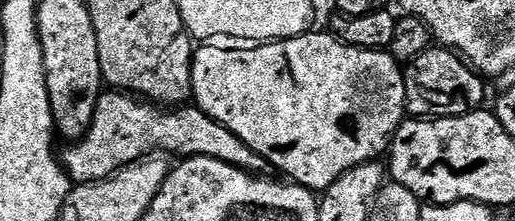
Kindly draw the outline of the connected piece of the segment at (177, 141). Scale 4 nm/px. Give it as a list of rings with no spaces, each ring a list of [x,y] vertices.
[[[105,91],[97,100],[95,107],[95,119],[87,131],[87,135],[81,141],[72,142],[64,154],[60,154],[61,168],[69,176],[70,182],[78,185],[86,185],[92,181],[102,181],[125,169],[129,165],[136,165],[142,159],[154,155],[170,155],[174,153],[177,159],[186,157],[206,157],[207,159],[219,159],[228,165],[239,167],[245,173],[265,175],[270,172],[271,166],[263,155],[251,151],[247,143],[239,139],[227,127],[223,127],[215,119],[211,119],[203,110],[196,107],[177,107],[172,111],[166,111],[156,103],[150,103],[132,93],[120,91]]]

